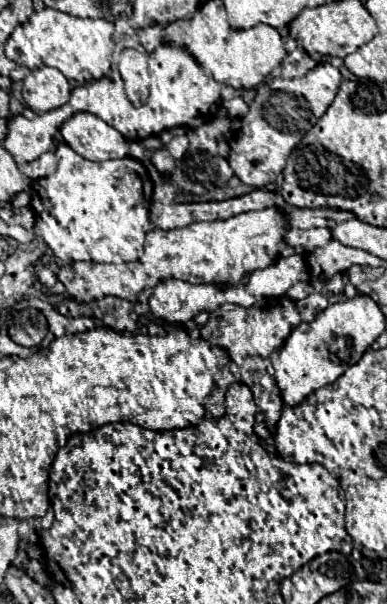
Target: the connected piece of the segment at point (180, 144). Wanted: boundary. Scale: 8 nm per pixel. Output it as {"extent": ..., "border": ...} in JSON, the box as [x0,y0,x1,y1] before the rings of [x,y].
{"extent":[166,136,188,160],"border":[[[174,136],[174,138],[166,144],[166,150],[172,154],[174,160],[178,160],[178,158],[184,154],[186,148],[188,148],[188,140],[186,140],[186,136]]]}

